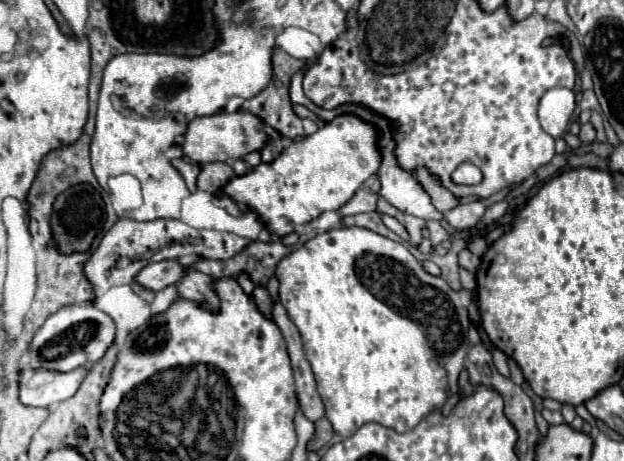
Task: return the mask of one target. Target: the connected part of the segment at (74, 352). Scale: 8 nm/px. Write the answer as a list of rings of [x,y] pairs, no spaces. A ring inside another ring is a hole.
[[[91,303],[69,305],[53,313],[35,333],[29,345],[29,367],[59,373],[67,373],[77,367],[87,367],[103,357],[113,339],[115,339],[115,323],[109,315],[97,311]]]

